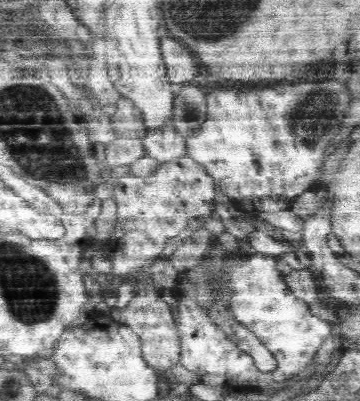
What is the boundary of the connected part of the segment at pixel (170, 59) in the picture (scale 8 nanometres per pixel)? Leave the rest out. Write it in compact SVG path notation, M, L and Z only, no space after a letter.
M163 37L161 47L163 47L161 49L163 60L165 60L167 72L169 72L169 82L174 86L190 82L199 75L199 63L193 59L193 53L179 39Z

